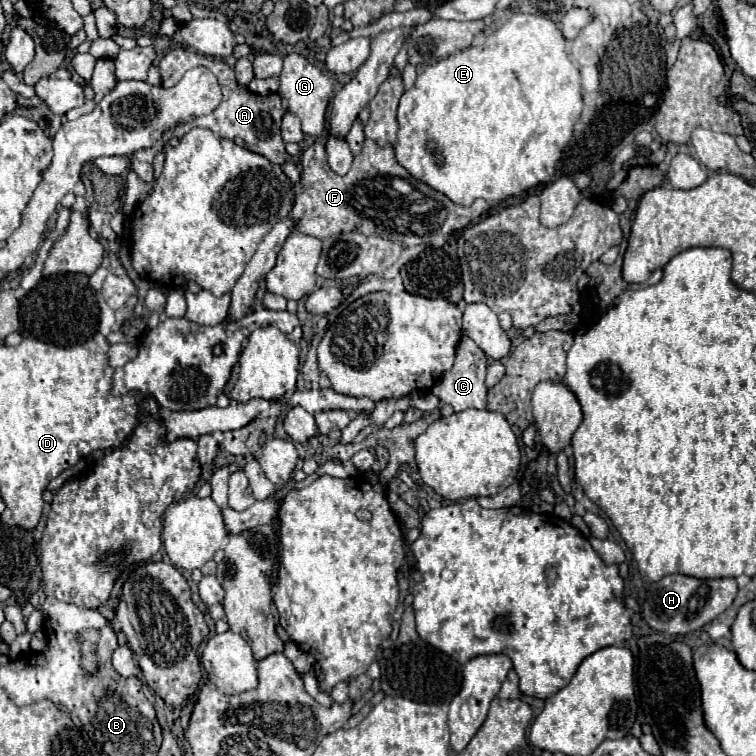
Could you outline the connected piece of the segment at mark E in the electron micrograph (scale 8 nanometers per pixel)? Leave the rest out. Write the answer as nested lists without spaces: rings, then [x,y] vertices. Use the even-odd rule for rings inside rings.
[[[514,14],[504,26],[500,26],[496,32],[486,36],[486,40],[480,46],[470,46],[466,50],[460,50],[432,66],[428,66],[431,64],[412,64],[418,69],[418,78],[416,78],[414,88],[406,90],[398,104],[398,126],[400,128],[398,128],[398,140],[394,144],[396,160],[416,180],[426,182],[430,188],[436,188],[438,192],[444,192],[454,204],[460,204],[460,206],[470,206],[476,198],[484,198],[488,202],[500,202],[510,196],[520,196],[522,192],[526,192],[542,182],[550,182],[556,172],[556,164],[562,158],[564,148],[570,144],[574,122],[580,118],[580,110],[582,110],[582,94],[580,94],[582,78],[580,78],[578,68],[566,56],[564,46],[566,46],[566,40],[564,40],[562,32],[544,14]]]

